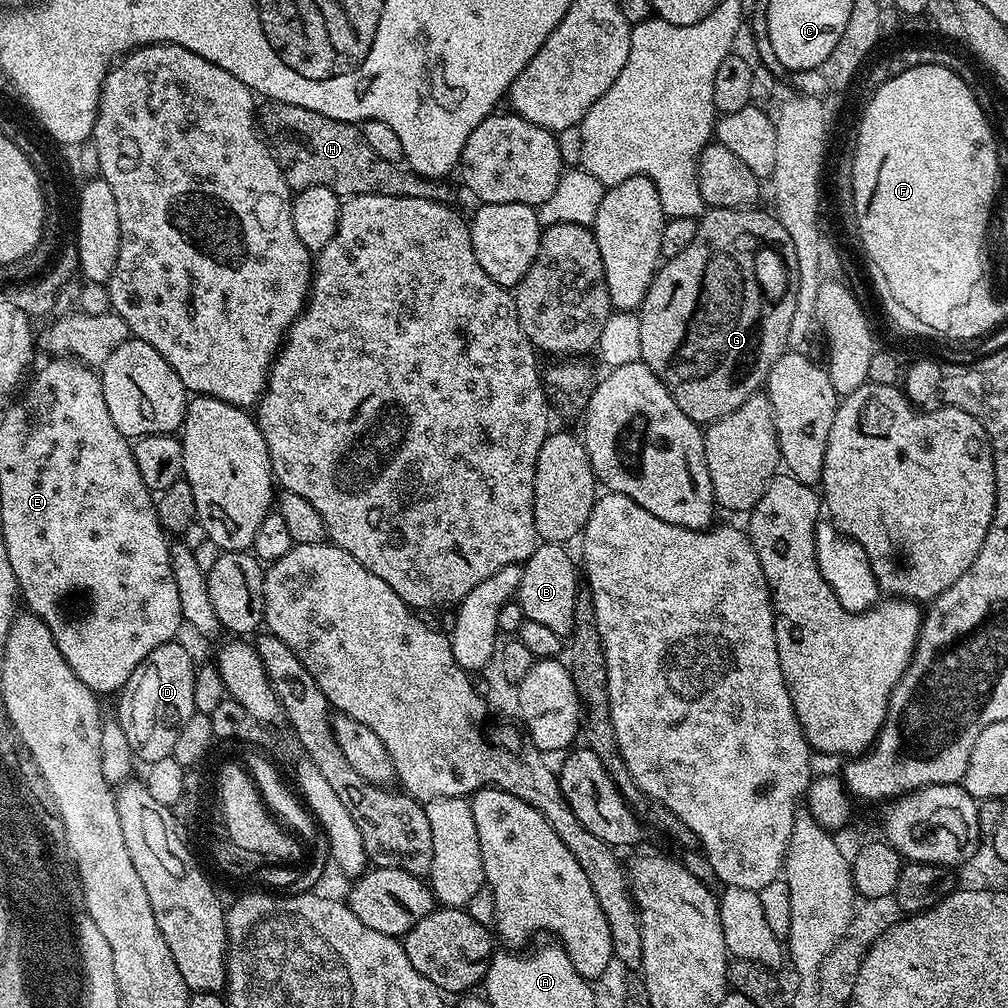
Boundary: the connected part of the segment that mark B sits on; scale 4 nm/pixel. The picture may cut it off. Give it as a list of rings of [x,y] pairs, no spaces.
[[[537,543],[534,554],[525,560],[520,574],[520,591],[518,601],[523,619],[539,622],[549,630],[554,630],[561,638],[572,635],[574,626],[574,606],[576,605],[576,572],[578,576],[578,564],[572,561],[569,549],[563,544]]]

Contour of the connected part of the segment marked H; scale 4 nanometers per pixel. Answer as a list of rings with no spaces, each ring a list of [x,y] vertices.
[[[268,102],[259,109],[258,128],[263,139],[274,149],[276,161],[284,171],[289,189],[326,186],[333,188],[341,198],[413,196],[441,202],[449,199],[448,188],[439,179],[417,176],[407,167],[386,162],[386,158],[378,158],[378,154],[370,150],[359,127],[347,120],[326,118],[302,106]]]

